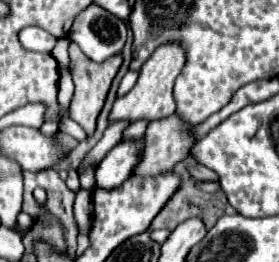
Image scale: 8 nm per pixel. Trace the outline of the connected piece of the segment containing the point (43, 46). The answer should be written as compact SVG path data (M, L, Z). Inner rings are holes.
M24 27L20 31L20 43L30 49L30 51L40 51L40 53L50 53L54 43L56 43L56 37L52 37L50 33L46 33L44 29L40 27Z

